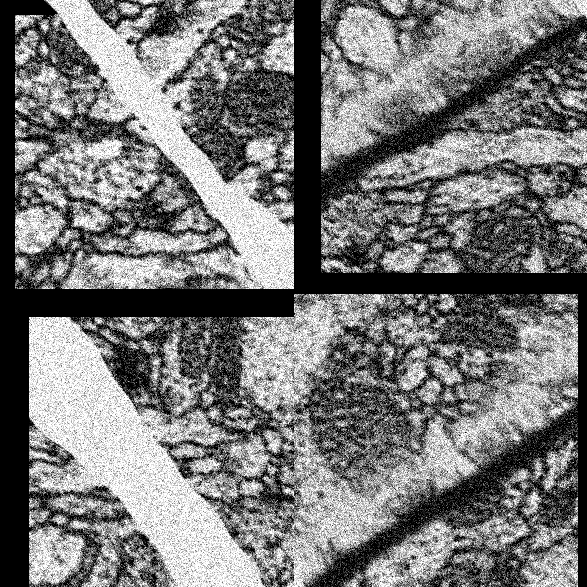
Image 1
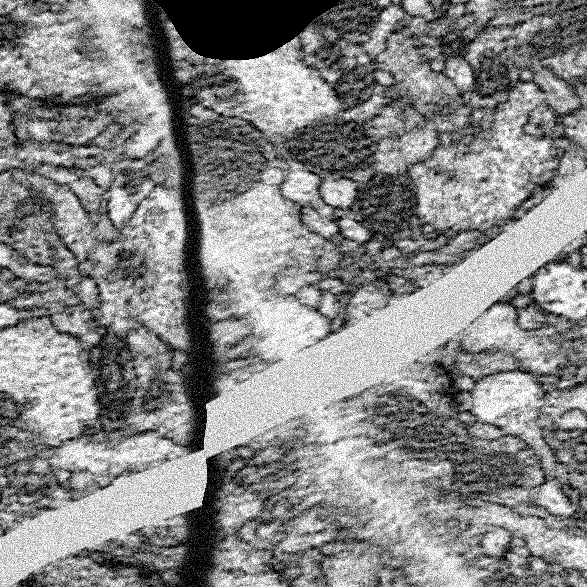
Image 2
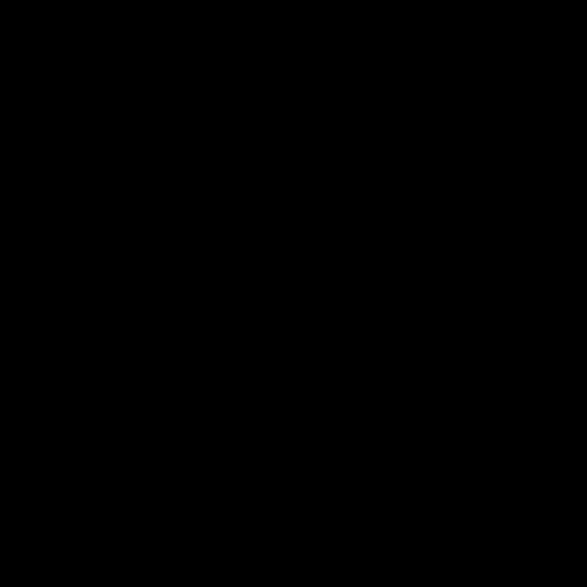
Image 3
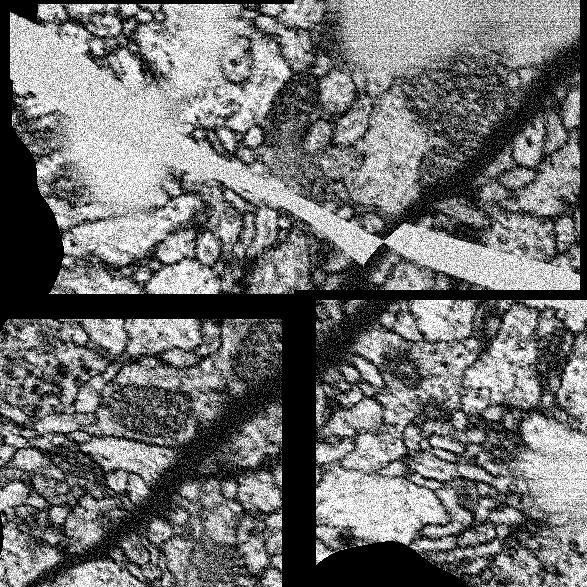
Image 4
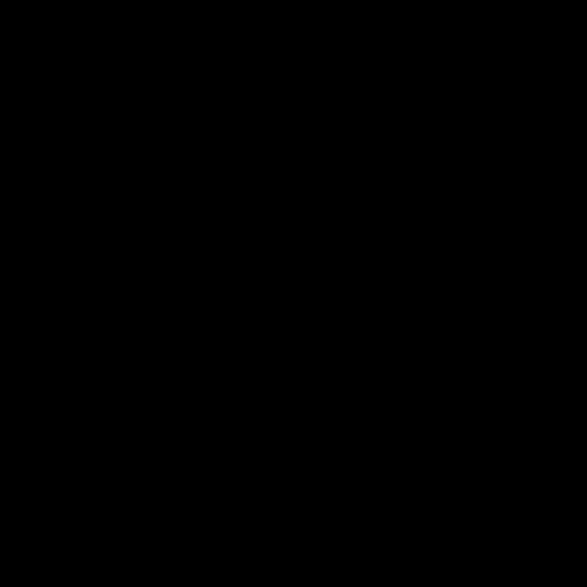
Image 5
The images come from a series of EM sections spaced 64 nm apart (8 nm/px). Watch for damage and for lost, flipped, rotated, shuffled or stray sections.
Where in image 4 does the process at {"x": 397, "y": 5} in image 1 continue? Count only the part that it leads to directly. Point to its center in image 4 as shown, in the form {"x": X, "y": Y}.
{"x": 181, "y": 243}

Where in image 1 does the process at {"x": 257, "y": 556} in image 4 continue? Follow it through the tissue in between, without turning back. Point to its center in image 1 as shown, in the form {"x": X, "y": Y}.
{"x": 544, "y": 180}

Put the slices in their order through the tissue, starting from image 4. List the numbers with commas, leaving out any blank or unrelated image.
4, 2, 1

